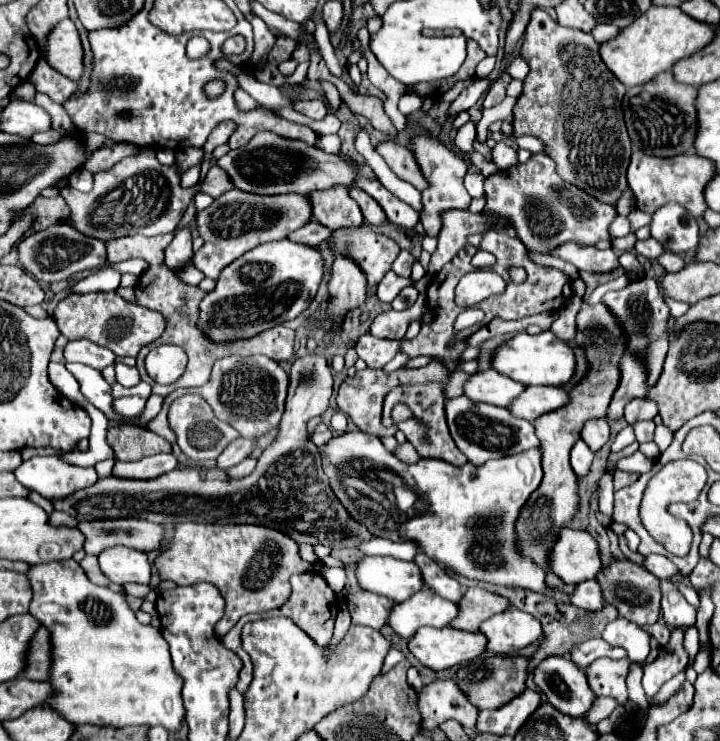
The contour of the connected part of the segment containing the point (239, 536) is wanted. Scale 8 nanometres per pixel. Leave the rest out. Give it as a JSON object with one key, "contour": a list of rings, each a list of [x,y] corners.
{"contour":[[[200,522],[176,524],[170,544],[158,554],[154,564],[160,578],[172,580],[176,586],[208,582],[222,592],[226,614],[216,624],[218,638],[226,636],[244,614],[280,608],[290,594],[290,576],[312,570],[312,564],[298,556],[298,544],[292,538],[284,538],[278,530]]]}

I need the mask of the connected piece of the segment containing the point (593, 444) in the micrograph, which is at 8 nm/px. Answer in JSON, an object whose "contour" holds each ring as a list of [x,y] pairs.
{"contour":[[[604,418],[586,422],[582,430],[582,440],[588,442],[592,450],[600,450],[608,442],[608,438],[610,438],[610,424]]]}

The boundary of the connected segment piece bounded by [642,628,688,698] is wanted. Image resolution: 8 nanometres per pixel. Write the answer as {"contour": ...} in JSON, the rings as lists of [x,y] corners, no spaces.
{"contour":[[[674,628],[668,644],[660,650],[658,658],[643,668],[642,686],[648,698],[652,698],[664,682],[674,678],[686,668],[688,652],[684,648],[684,630]]]}

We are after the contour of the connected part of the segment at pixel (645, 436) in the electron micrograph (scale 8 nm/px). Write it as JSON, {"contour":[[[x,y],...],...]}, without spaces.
{"contour":[[[640,420],[640,422],[636,422],[636,426],[632,424],[632,428],[634,428],[636,440],[638,440],[640,444],[654,440],[654,422],[652,422],[652,420]]]}

